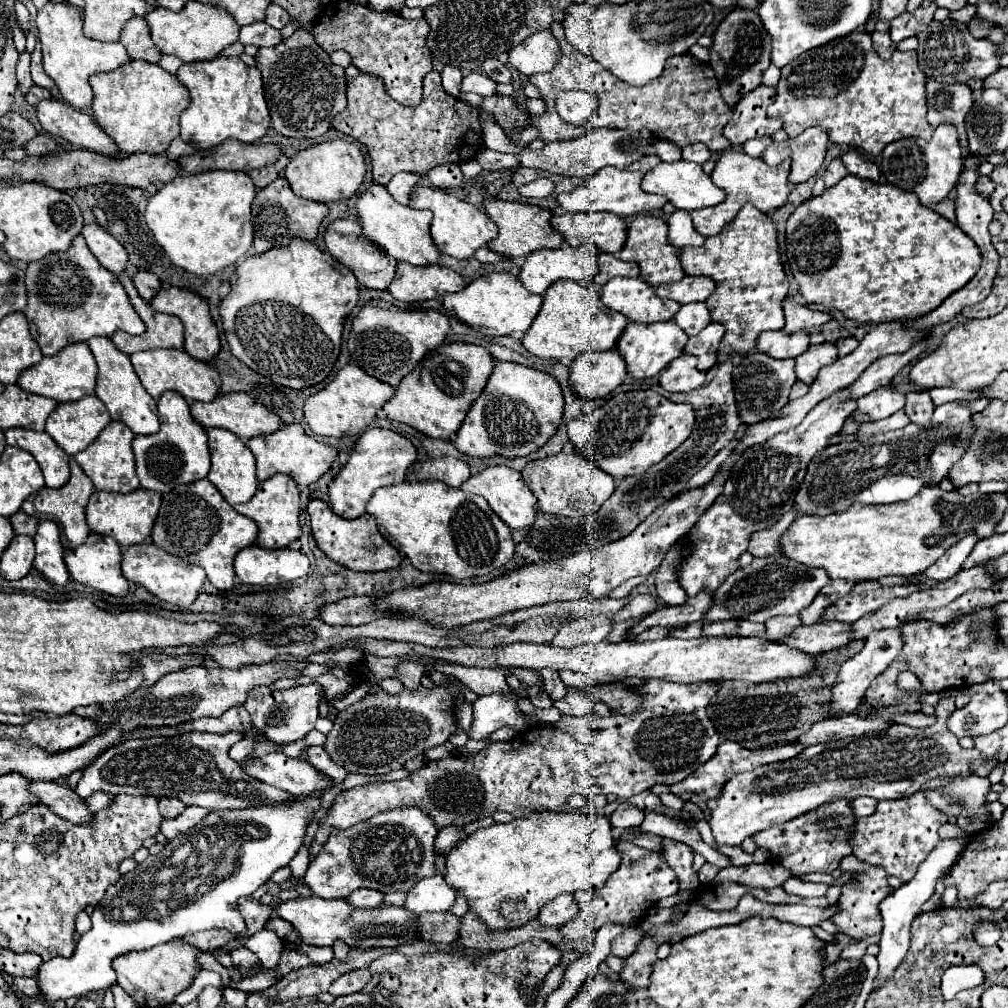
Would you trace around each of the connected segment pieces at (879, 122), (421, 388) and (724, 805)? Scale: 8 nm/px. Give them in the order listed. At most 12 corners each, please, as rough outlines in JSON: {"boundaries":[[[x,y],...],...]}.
{"boundaries":[[[867,31],[781,69],[767,109],[879,155],[931,139],[915,51]],[[445,343],[385,403],[451,439],[493,371],[485,347]],[[947,729],[805,747],[735,775],[707,803],[715,841],[841,797],[879,801],[927,779],[989,777],[999,761]]]}

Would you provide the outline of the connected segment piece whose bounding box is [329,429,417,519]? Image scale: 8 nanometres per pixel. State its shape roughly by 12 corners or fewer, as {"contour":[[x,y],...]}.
{"contour":[[369,429],[329,485],[343,519],[365,513],[379,487],[405,481],[409,439]]}

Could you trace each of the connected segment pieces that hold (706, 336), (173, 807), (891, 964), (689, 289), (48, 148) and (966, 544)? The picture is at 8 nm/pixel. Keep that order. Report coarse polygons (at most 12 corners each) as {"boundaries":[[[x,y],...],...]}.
{"boundaries":[[[709,323],[689,337],[685,353],[699,359],[699,369],[717,363],[717,347],[723,325]],[[159,799],[163,819],[173,819],[185,811],[179,799]],[[967,837],[941,841],[909,883],[895,889],[883,917],[879,973],[893,977],[909,951],[909,927]],[[683,277],[655,289],[657,297],[705,301],[715,289],[709,277]],[[41,133],[25,145],[27,155],[47,155],[57,141]],[[963,537],[923,573],[945,581],[961,571],[979,537]]]}

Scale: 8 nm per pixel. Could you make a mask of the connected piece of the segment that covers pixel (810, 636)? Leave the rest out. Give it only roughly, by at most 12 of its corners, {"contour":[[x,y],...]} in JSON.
{"contour":[[841,621],[801,625],[785,643],[817,655],[847,645],[851,625]]}

